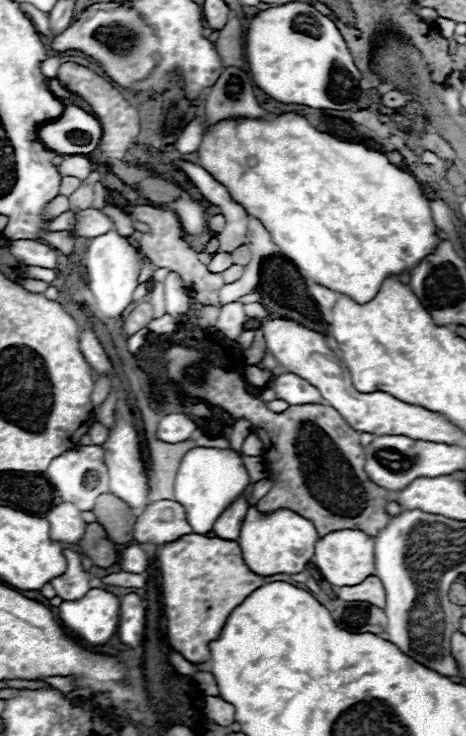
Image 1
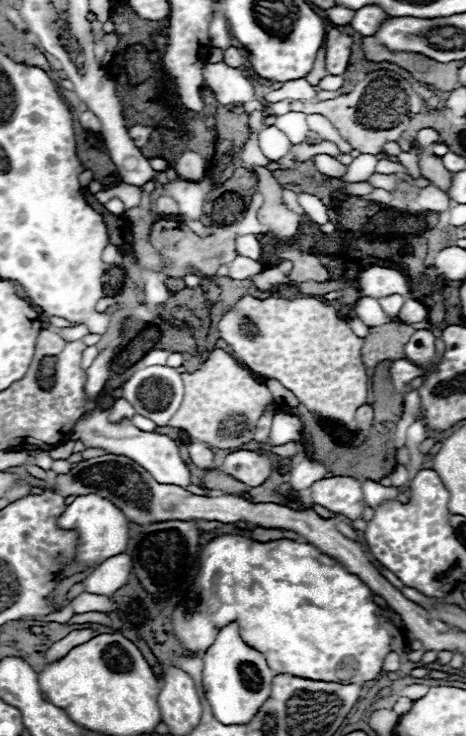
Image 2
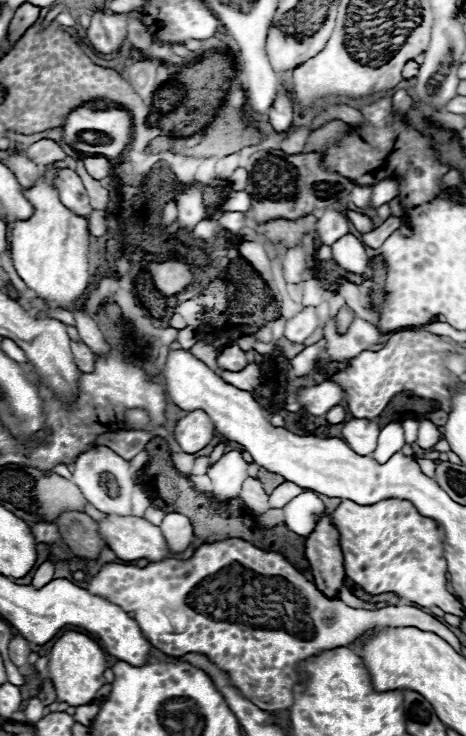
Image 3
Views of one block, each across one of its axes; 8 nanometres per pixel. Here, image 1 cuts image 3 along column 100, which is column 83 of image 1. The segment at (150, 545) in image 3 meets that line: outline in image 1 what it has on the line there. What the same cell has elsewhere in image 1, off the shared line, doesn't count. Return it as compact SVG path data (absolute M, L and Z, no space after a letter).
M62 502L54 506L46 520L50 522L50 538L54 542L60 542L64 546L78 544L84 536L86 522L80 518L80 510L76 506L70 506L70 502Z

